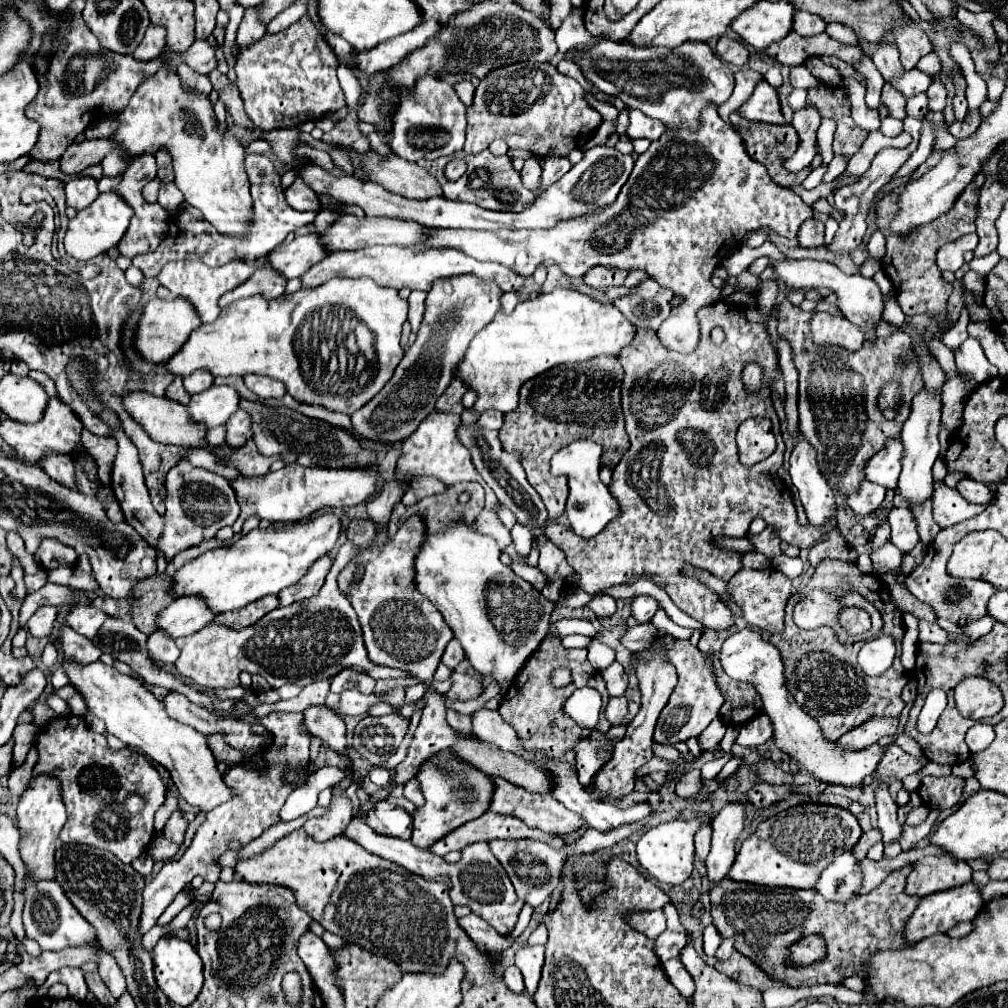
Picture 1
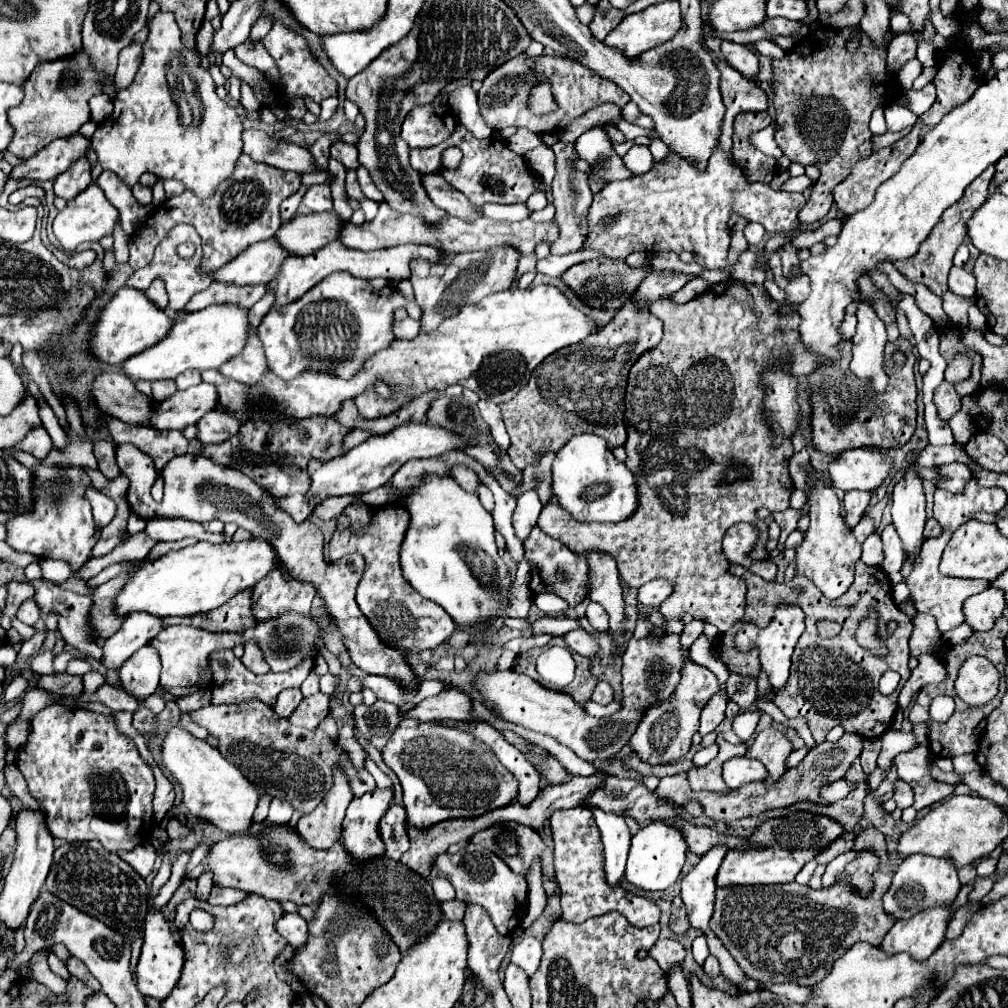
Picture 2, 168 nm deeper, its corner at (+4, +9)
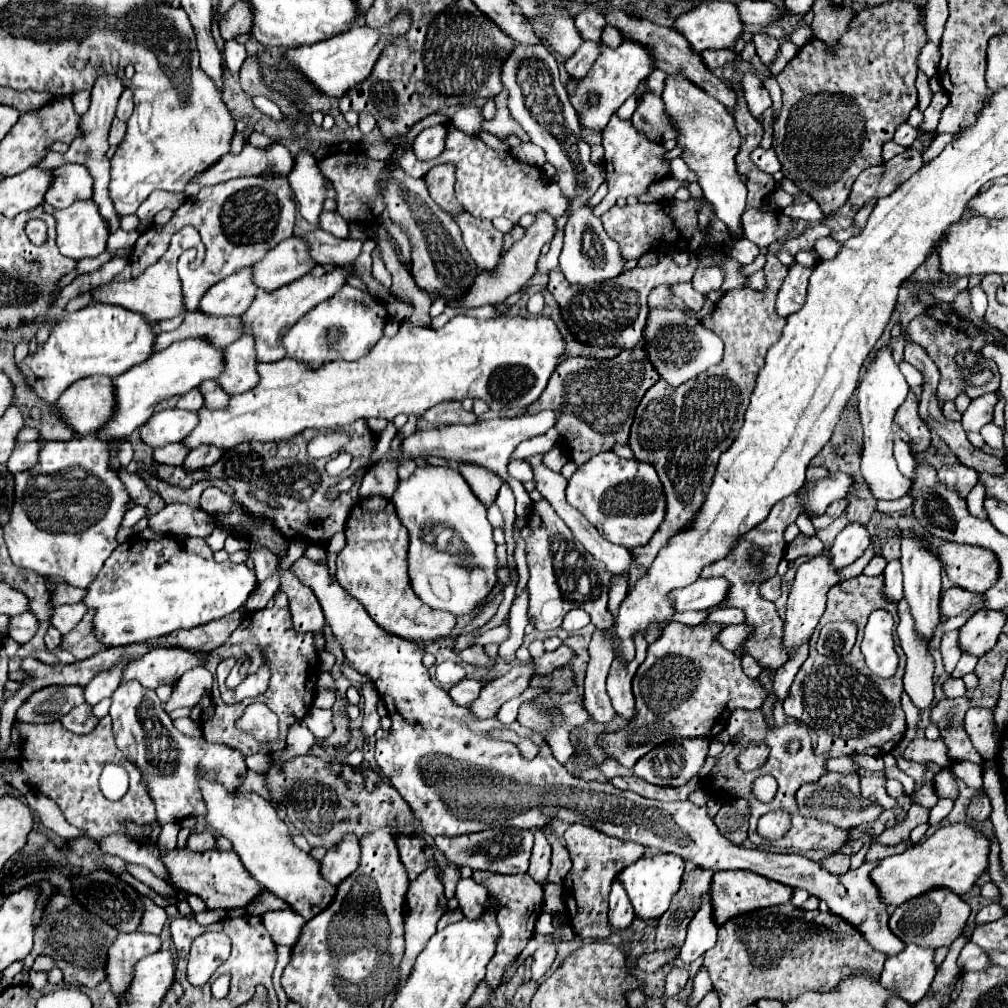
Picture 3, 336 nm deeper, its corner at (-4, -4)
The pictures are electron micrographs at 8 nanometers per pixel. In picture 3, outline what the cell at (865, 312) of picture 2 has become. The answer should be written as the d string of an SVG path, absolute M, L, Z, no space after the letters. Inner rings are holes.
M886 346L876 352L872 364L866 368L864 380L858 388L858 412L864 426L864 450L862 450L862 476L876 500L898 500L908 493L912 486L910 478L902 476L896 468L896 460L892 456L892 440L894 440L894 414L896 408L906 400L908 384L892 360L892 350Z

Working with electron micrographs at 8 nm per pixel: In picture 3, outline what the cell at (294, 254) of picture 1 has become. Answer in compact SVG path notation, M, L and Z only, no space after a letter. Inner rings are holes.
M240 270L214 284L200 300L200 312L208 316L242 316L252 304L256 286L252 286L252 270Z

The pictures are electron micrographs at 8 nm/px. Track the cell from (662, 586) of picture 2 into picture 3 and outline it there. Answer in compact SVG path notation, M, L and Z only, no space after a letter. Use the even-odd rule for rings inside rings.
M724 576L700 578L692 586L676 590L672 598L676 602L676 612L718 608L728 598L728 580Z

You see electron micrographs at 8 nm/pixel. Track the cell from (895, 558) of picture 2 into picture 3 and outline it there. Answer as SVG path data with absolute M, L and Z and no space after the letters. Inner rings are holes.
M898 560L888 562L884 570L884 600L894 604L902 600L902 570Z

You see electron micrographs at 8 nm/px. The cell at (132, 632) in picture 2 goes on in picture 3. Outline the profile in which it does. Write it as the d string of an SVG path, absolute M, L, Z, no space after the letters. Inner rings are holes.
M120 662L120 666L114 666L112 670L100 672L96 678L90 680L88 686L84 686L84 702L88 706L96 706L100 700L110 698L114 694L114 690L120 686L120 670L126 666L128 662Z

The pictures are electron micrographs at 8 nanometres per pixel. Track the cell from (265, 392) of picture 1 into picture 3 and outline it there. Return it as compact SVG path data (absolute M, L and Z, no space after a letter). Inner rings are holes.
M240 336L232 344L224 346L224 372L218 376L218 384L228 394L240 394L250 390L258 382L256 352L252 350L252 338Z

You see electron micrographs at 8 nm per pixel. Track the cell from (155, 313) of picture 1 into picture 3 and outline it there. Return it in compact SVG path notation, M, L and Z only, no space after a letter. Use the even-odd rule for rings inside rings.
M94 302L58 320L50 330L48 340L36 348L34 354L28 354L18 364L18 370L24 384L32 388L40 400L52 404L70 384L80 378L94 374L114 378L144 362L152 354L154 336L156 334L152 332L150 324L144 324L140 314L132 314L132 310L124 310L122 306Z

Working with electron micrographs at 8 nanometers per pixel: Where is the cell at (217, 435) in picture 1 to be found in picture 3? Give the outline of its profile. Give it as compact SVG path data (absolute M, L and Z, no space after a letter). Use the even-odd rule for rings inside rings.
M176 442L176 444L170 444L170 446L156 448L152 452L152 460L156 464L172 464L172 466L178 466L186 458L186 454L188 454L188 450L184 450L184 446Z

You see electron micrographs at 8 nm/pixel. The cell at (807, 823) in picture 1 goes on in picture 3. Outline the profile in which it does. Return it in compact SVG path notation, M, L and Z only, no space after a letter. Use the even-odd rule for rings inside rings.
M728 870L728 872L716 872L712 878L712 886L710 886L710 904L712 904L712 918L718 926L722 926L724 922L740 916L740 914L748 914L760 908L768 908L768 906L776 906L776 904L786 904L792 898L792 888L768 880L760 874L752 874L752 872L744 872L744 870Z

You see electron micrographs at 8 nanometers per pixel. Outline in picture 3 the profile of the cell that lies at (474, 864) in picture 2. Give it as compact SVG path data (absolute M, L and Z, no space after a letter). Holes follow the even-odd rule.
M474 872L472 876L476 882L484 882L488 886L490 894L496 894L496 898L500 898L500 906L498 906L498 926L502 930L502 938L498 942L496 948L496 956L490 960L488 964L488 972L486 972L486 984L496 990L502 984L502 976L508 964L512 964L520 952L524 950L524 946L528 944L528 940L534 934L534 922L542 912L542 902L544 902L544 888L540 888L540 884L536 884L528 874L520 874L520 876L508 876L508 874L484 874L484 872Z

